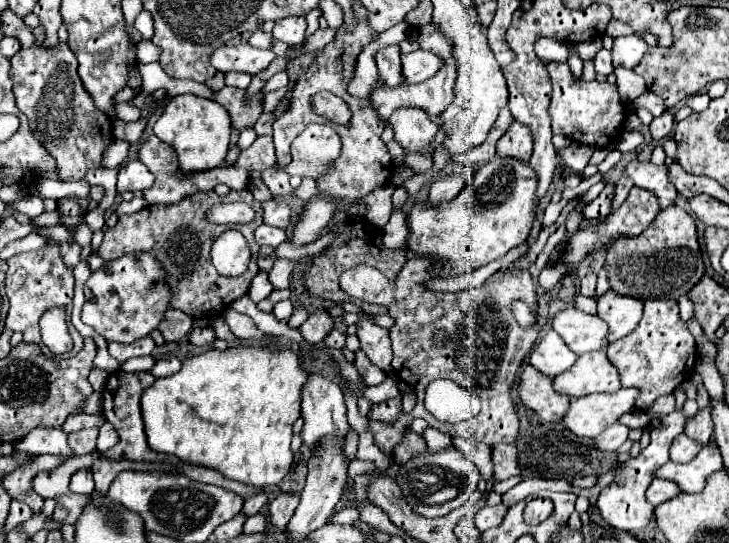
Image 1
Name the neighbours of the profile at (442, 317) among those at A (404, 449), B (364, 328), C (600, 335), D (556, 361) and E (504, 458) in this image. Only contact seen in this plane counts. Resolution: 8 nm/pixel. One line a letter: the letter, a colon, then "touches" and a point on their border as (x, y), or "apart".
A: touches (400, 443)
B: touches (391, 349)
C: apart
D: touches (533, 346)
E: touches (504, 442)

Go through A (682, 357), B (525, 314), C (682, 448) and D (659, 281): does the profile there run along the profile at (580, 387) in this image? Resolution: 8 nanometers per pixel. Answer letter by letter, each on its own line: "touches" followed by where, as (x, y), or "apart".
A: touches (615, 367)
B: apart
C: apart
D: apart

